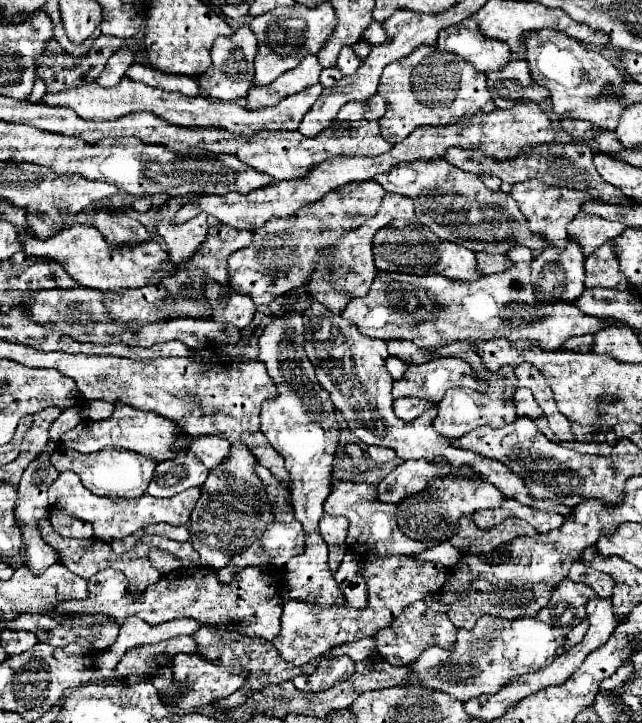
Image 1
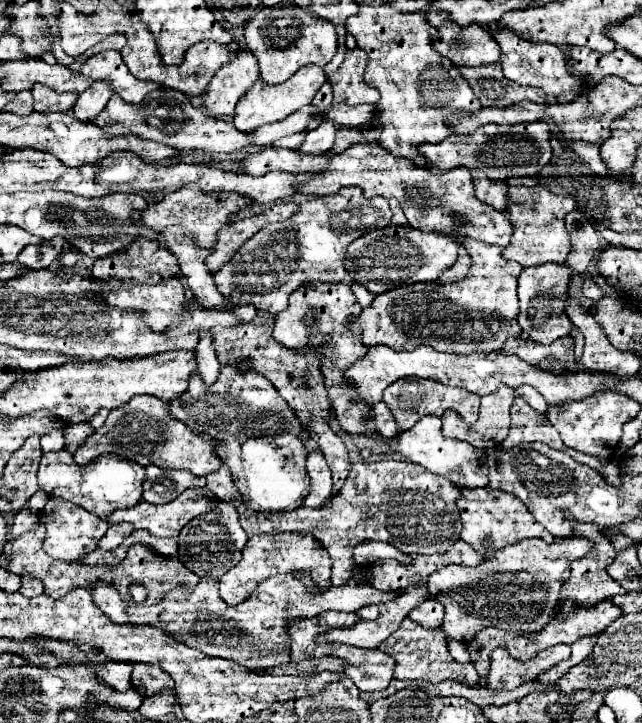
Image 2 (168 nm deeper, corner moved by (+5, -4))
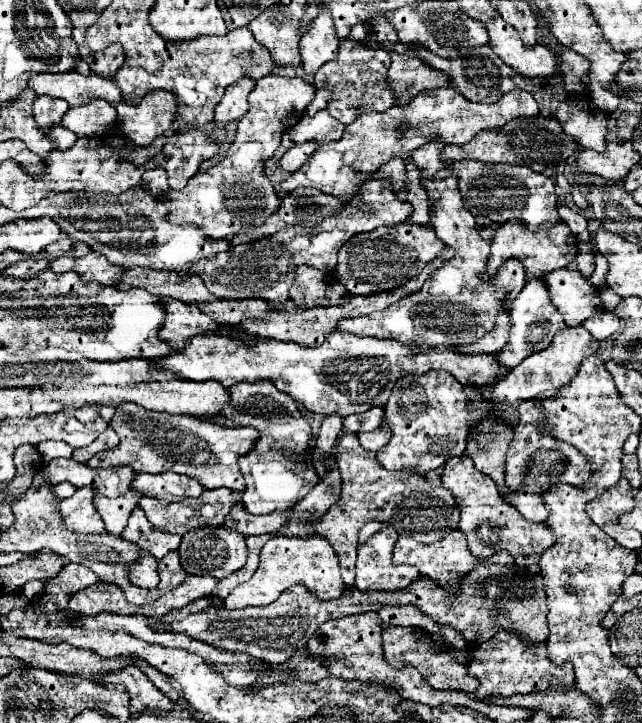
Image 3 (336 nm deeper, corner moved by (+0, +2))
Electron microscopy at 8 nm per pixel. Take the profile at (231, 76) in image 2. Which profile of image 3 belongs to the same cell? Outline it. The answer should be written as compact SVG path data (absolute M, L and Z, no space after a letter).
M242 77L240 81L232 83L222 101L216 105L216 111L214 111L214 127L226 127L228 123L232 121L238 121L246 111L248 111L248 93L250 89L254 89L254 81L248 79L248 77Z

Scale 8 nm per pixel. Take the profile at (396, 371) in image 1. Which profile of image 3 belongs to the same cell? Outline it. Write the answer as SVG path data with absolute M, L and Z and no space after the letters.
M342 331L330 333L318 347L302 347L296 343L260 339L260 343L252 349L230 335L198 335L190 341L184 353L174 353L166 359L158 359L158 365L192 381L216 379L224 387L232 387L240 381L272 381L278 391L290 395L308 411L320 415L338 413L342 417L364 413L372 407L384 407L394 383L406 373L448 371L462 385L492 385L504 379L508 373L495 353L460 355L450 351L448 347L432 347L410 355L412 349L416 347L402 345L392 339L384 341L374 337L356 337Z

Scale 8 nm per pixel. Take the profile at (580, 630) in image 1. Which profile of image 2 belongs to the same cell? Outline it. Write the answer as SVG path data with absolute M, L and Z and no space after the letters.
M561 643L561 645L553 645L545 651L541 651L535 659L521 663L521 661L513 659L507 651L497 649L491 655L491 669L487 675L489 687L491 689L515 689L523 681L533 681L537 675L545 673L559 661L569 659L569 655L571 655L571 647Z

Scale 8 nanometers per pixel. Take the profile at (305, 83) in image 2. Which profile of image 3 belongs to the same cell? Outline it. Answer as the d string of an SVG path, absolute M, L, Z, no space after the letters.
M268 75L256 81L254 91L248 95L250 109L238 121L238 131L234 143L228 149L228 155L210 171L196 173L191 177L186 189L170 189L163 197L164 204L171 207L175 214L170 215L170 221L174 217L174 221L195 224L207 237L231 242L242 233L242 227L236 221L265 222L271 213L276 213L280 199L272 181L266 177L264 163L274 157L282 135L298 121L298 117L304 115L306 107L314 99L314 93L316 89L298 77L288 79L280 75Z

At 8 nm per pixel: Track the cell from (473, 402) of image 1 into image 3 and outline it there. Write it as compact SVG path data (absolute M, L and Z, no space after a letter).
M584 327L558 331L548 349L526 357L514 371L510 371L502 381L498 381L498 385L491 387L496 409L520 405L526 399L540 399L546 391L568 385L570 379L578 373L580 361L588 355L594 355L598 351L598 347L600 347L600 343Z

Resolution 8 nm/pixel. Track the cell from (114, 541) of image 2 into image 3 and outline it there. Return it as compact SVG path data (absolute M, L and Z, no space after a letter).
M138 507L132 511L122 537L126 541L140 545L142 549L148 549L156 559L162 559L162 557L166 557L166 553L176 551L182 541L182 537L178 537L178 535L168 535L168 533L154 529L150 525L150 521L146 521L146 515L142 513L142 509L138 509Z

